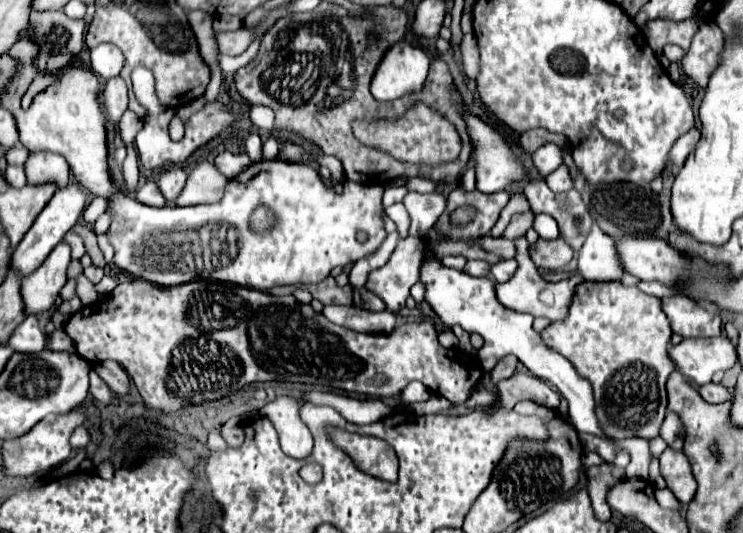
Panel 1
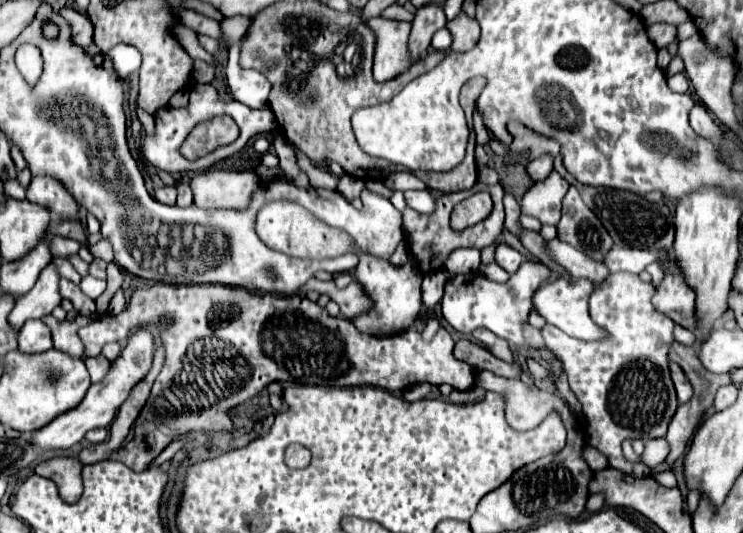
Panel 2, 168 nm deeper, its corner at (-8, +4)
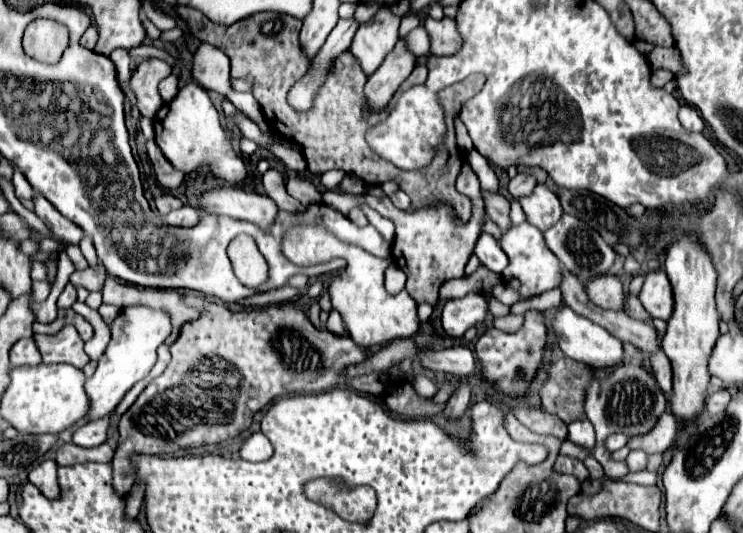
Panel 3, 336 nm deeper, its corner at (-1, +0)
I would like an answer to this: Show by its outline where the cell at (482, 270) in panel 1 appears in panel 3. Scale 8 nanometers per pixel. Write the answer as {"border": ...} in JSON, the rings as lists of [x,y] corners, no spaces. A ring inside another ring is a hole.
{"border":[[[500,281],[498,285],[492,287],[492,295],[494,295],[498,301],[506,303],[506,305],[514,305],[514,303],[520,299],[520,297],[516,295],[516,291],[514,291],[512,287],[508,287],[504,281]]]}

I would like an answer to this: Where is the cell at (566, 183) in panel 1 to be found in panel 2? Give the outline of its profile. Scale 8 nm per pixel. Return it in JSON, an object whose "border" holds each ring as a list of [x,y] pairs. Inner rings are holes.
{"border":[[[551,171],[551,175],[535,183],[521,201],[521,211],[537,217],[541,223],[557,225],[561,219],[561,201],[569,189],[569,183],[559,177],[557,171]]]}

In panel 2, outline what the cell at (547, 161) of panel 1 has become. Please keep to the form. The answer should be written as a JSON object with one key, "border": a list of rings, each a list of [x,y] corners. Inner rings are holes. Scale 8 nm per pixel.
{"border":[[[541,155],[539,159],[535,159],[527,165],[527,173],[529,173],[531,181],[535,181],[535,183],[547,179],[547,175],[551,171],[553,171],[553,157],[551,155]]]}

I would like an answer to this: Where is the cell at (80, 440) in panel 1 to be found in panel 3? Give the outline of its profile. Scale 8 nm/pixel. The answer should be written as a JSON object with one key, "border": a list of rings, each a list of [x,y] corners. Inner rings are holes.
{"border":[[[100,419],[100,423],[86,423],[84,427],[78,427],[72,441],[80,447],[98,447],[106,441],[106,429],[108,419]]]}

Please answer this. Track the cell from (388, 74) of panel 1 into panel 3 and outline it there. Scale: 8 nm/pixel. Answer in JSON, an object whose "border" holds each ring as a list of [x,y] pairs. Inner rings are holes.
{"border":[[[388,7],[380,9],[370,21],[362,23],[352,41],[352,55],[356,55],[360,67],[370,77],[384,57],[394,49],[398,41],[400,17],[392,15]]]}

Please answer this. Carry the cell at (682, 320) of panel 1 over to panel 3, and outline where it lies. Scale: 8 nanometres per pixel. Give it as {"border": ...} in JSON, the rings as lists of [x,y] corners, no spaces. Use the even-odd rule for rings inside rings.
{"border":[[[656,269],[646,275],[644,287],[640,291],[640,301],[644,303],[644,309],[654,319],[668,321],[672,317],[674,295],[672,295],[672,285],[670,285],[664,269]]]}

